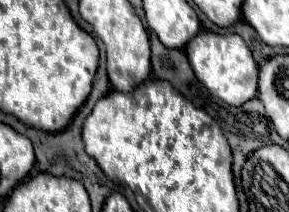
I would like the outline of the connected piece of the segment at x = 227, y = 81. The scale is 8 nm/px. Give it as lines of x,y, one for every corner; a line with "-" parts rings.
199,31
187,43
187,57
189,57
189,63
191,63
197,79
209,89
211,95
219,97
227,105
239,107
257,95
259,67
253,59
251,51
247,49
245,41
237,33
217,35
211,31

